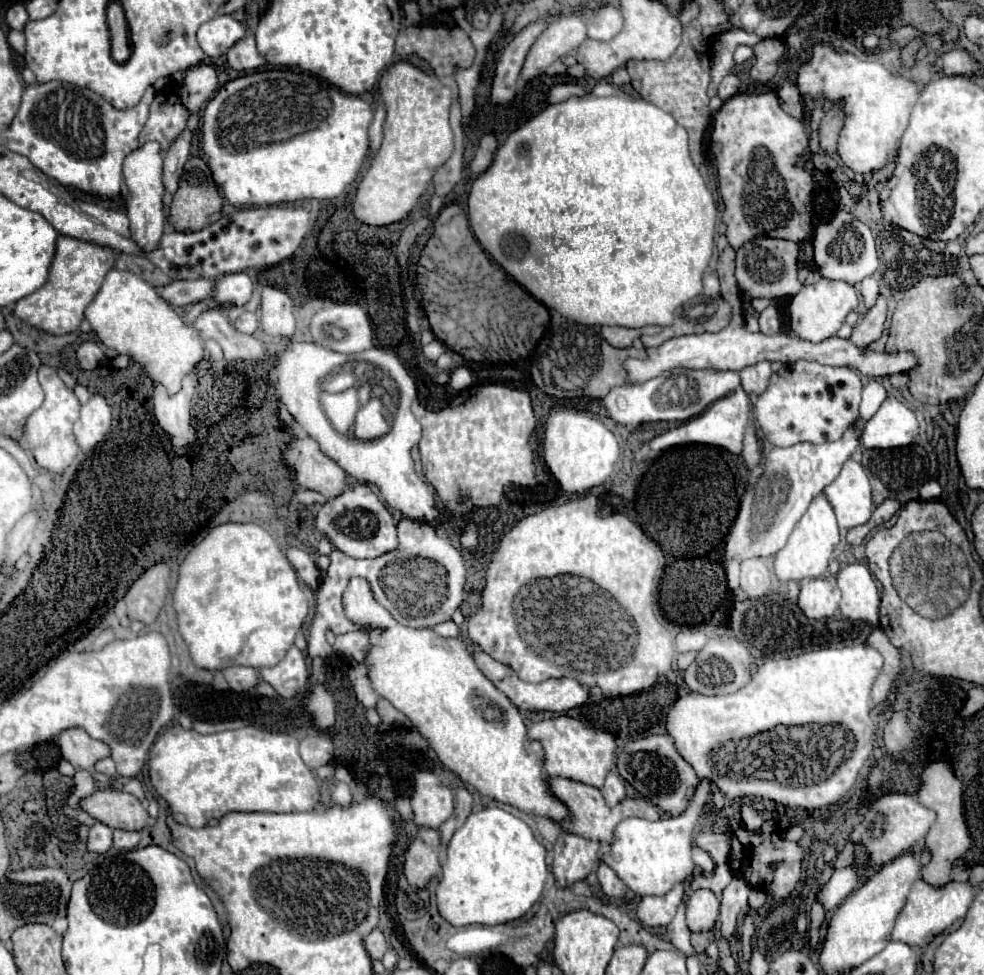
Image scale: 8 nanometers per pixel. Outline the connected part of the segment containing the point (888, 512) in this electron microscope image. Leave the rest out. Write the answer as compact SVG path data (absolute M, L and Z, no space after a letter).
M885 499L877 509L875 509L875 513L873 513L873 517L871 517L871 521L869 521L869 529L873 529L875 525L881 525L881 523L885 523L885 521L889 521L897 511L899 511L899 503L895 501L895 499Z

